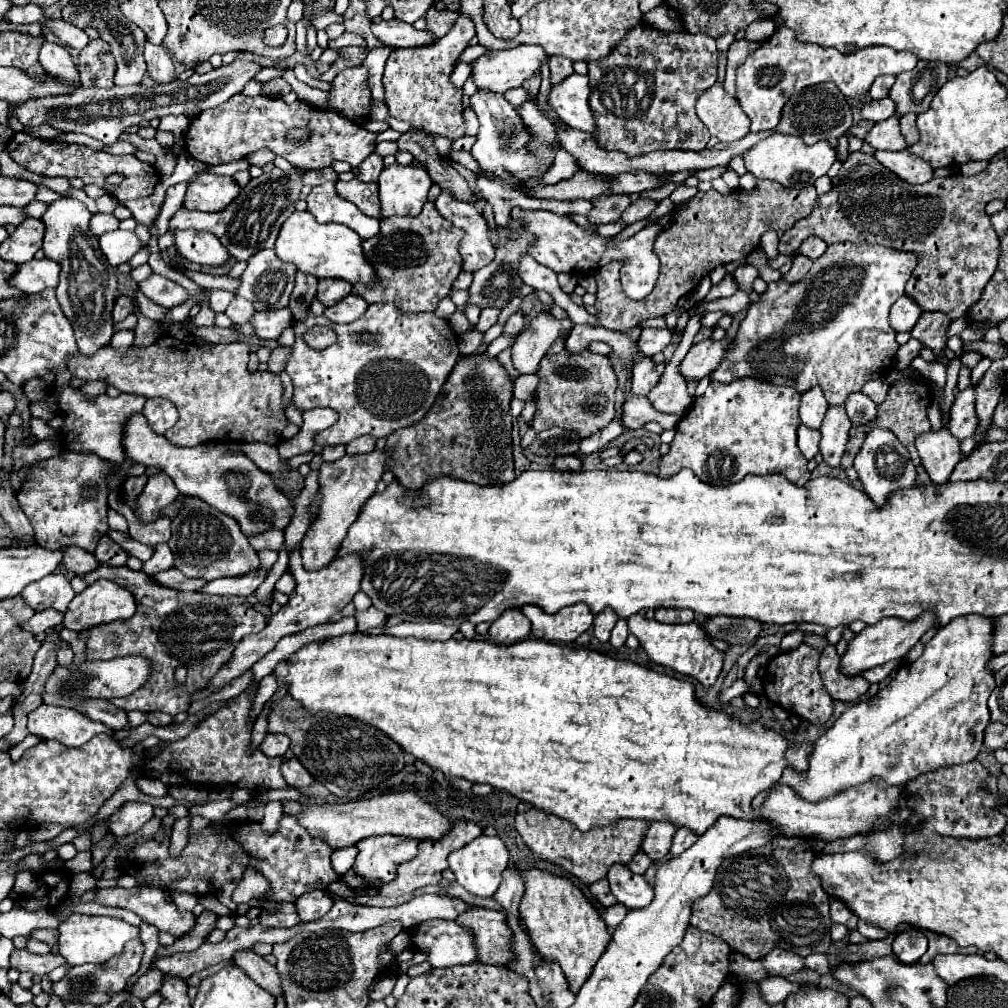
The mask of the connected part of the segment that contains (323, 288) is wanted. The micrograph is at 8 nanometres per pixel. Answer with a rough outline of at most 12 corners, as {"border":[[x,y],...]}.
{"border":[[320,279],[316,299],[330,307],[350,293],[344,279]]}

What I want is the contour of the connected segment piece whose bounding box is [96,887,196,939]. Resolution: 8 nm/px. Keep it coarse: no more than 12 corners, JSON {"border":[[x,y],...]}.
{"border":[[100,889],[96,901],[136,913],[176,939],[196,923],[168,891]]}

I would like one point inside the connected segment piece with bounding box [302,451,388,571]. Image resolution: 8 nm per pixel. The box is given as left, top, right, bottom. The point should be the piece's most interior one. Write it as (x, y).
(345, 485)

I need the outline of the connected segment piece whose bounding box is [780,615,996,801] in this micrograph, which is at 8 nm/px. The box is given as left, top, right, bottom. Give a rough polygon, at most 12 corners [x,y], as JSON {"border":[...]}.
{"border":[[994,621],[924,655],[782,775],[810,801],[972,761],[990,723]]}

